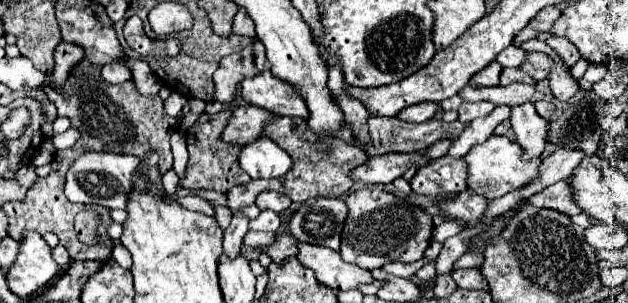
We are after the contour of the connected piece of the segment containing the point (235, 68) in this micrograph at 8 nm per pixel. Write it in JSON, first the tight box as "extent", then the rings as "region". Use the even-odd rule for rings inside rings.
{"extent":[214,40,266,102],"region":[[[256,40],[252,46],[242,52],[224,56],[220,68],[214,72],[214,100],[232,102],[238,94],[238,86],[244,78],[260,74],[266,66],[264,46]]]}

